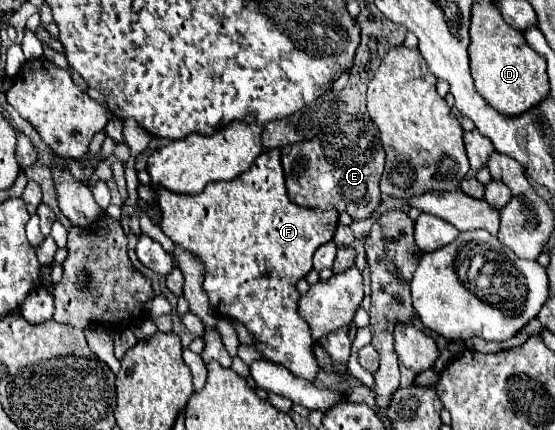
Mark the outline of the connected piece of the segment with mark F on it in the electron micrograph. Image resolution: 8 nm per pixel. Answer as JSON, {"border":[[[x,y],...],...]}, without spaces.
{"border":[[[265,150],[239,178],[229,182],[211,182],[199,194],[175,194],[159,186],[159,208],[163,212],[161,230],[179,246],[197,254],[205,262],[203,288],[209,294],[211,306],[219,316],[231,316],[239,320],[257,340],[255,348],[265,358],[289,368],[295,376],[309,382],[317,378],[319,364],[313,354],[313,340],[309,326],[297,314],[299,292],[295,284],[313,270],[313,252],[329,242],[335,234],[339,212],[305,208],[289,200],[285,188],[285,176],[281,168],[281,150]]]}

